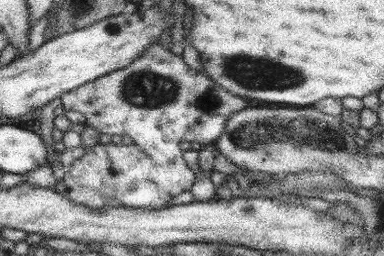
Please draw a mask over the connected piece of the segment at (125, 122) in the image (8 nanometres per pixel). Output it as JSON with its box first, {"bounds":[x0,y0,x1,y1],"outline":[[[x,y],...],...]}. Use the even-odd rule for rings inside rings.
{"bounds":[60,43,246,197],"outline":[[[152,43],[128,67],[102,76],[90,83],[85,83],[80,89],[70,91],[60,96],[65,110],[81,112],[87,119],[88,126],[100,132],[100,134],[119,134],[130,136],[136,146],[144,149],[144,152],[154,161],[154,168],[150,170],[150,180],[158,184],[164,192],[173,197],[191,190],[196,174],[186,165],[182,157],[180,142],[198,142],[202,146],[214,143],[228,127],[229,118],[238,111],[246,108],[246,102],[239,96],[221,88],[208,76],[191,70],[182,56],[162,47],[160,43]]]}

